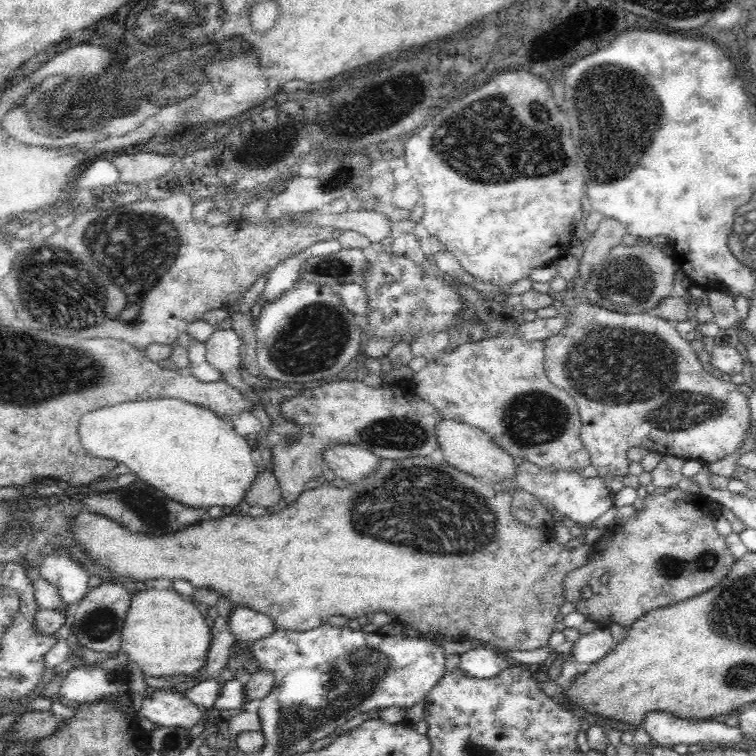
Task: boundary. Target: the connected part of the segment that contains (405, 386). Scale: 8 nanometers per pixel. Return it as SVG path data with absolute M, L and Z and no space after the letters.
M334 379L331 383L306 389L299 396L288 397L279 406L284 420L300 426L300 438L293 443L279 442L272 448L273 473L281 488L282 502L271 511L293 505L306 490L304 484L322 475L321 454L328 445L358 445L380 459L392 460L429 457L438 450L436 424L443 416L416 395L412 380L373 388L358 380Z

